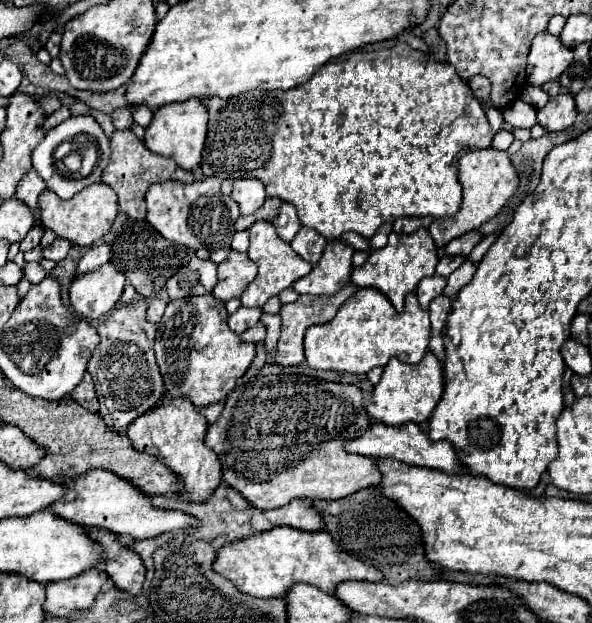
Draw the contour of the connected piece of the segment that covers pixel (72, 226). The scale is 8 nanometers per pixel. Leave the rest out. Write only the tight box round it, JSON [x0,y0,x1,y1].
[38,183,118,247]

